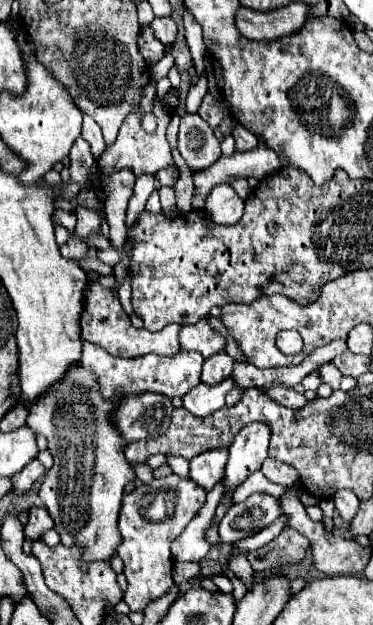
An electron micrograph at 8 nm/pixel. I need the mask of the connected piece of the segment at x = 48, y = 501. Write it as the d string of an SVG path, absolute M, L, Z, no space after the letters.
M75 363L75 365L71 365L69 367L69 371L65 373L65 377L59 381L59 383L53 383L47 391L45 391L45 395L41 395L35 403L27 403L27 401L21 401L21 403L25 403L25 409L29 409L29 415L27 415L27 425L33 425L33 431L37 433L37 435L45 435L47 437L47 441L49 441L49 451L51 451L51 455L53 455L53 459L55 459L55 463L53 463L53 467L47 471L47 475L45 475L45 479L43 479L43 483L41 483L41 489L39 489L39 499L43 501L43 505L47 507L47 511L49 511L49 515L51 515L51 519L55 521L55 529L57 529L57 533L59 533L59 537L61 537L61 543L65 545L65 547L71 547L71 545L81 545L81 547L85 547L85 553L83 553L83 557L85 559L89 559L89 561L93 561L93 559L103 559L103 561L109 561L113 555L115 555L115 551L117 551L117 547L119 547L119 543L121 543L121 535L119 535L119 529L117 529L117 521L119 521L119 511L121 511L121 499L123 499L123 487L127 485L127 483L131 483L131 481L135 481L135 471L133 471L133 467L129 465L129 461L125 459L125 455L123 455L123 447L125 447L125 439L121 439L123 435L121 435L121 431L115 427L115 423L113 423L113 413L115 413L115 409L117 409L117 401L115 399L105 399L103 395L101 395L101 385L99 385L99 379L97 379L97 375L93 373L93 371L87 371L87 369L83 369L83 365L81 363Z

